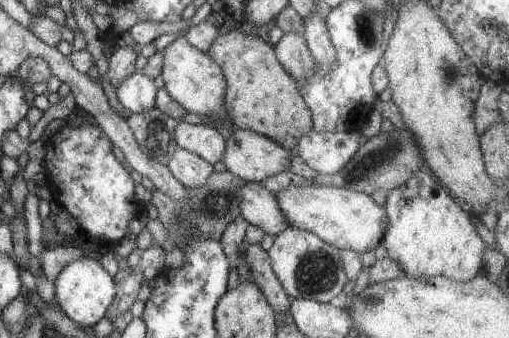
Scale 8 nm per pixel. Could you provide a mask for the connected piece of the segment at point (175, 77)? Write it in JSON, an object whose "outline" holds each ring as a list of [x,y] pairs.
{"outline":[[[179,35],[163,51],[164,59],[161,76],[164,89],[189,113],[225,115],[232,122],[226,106],[226,80],[221,67],[207,54],[187,42],[185,35]]]}

